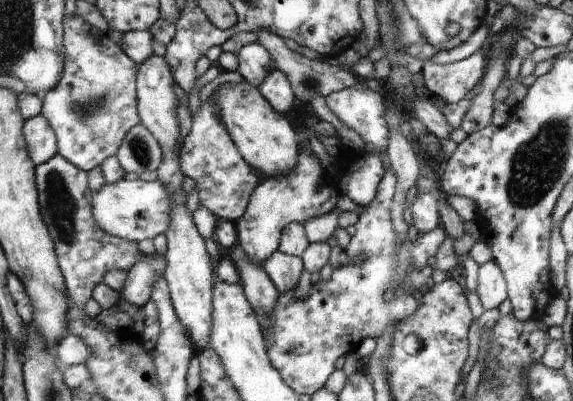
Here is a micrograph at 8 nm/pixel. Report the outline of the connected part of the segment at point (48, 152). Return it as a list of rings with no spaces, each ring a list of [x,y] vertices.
[[[42,114],[30,118],[23,126],[27,154],[35,167],[51,161],[58,153],[58,136]]]

